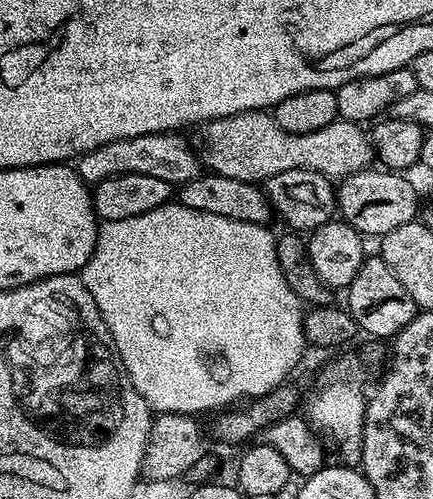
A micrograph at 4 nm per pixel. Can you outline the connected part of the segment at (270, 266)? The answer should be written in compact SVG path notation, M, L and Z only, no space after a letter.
M177 201L152 209L152 213L99 226L96 249L83 265L80 278L112 333L136 393L155 412L226 409L247 397L267 395L283 386L301 361L302 350L308 347L302 328L304 304L280 273L276 235L270 229L260 223L200 213Z

